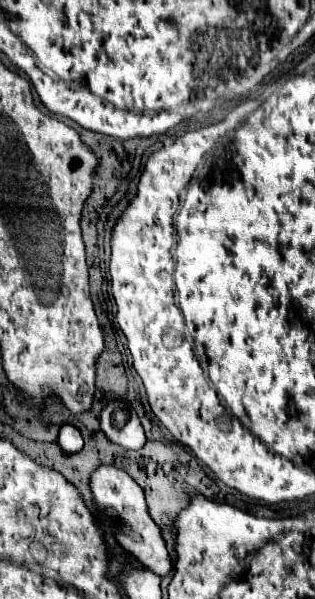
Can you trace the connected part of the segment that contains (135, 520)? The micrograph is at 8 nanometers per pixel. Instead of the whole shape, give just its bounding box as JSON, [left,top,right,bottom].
[90,465,172,577]

